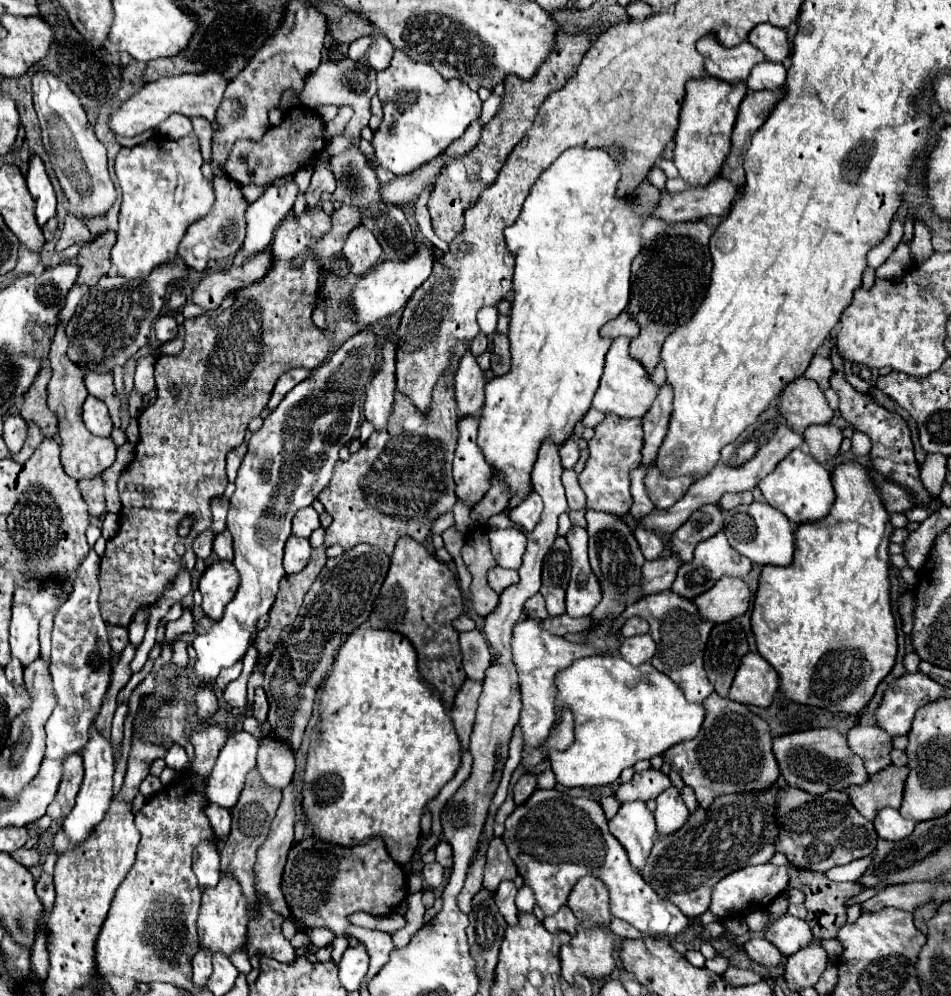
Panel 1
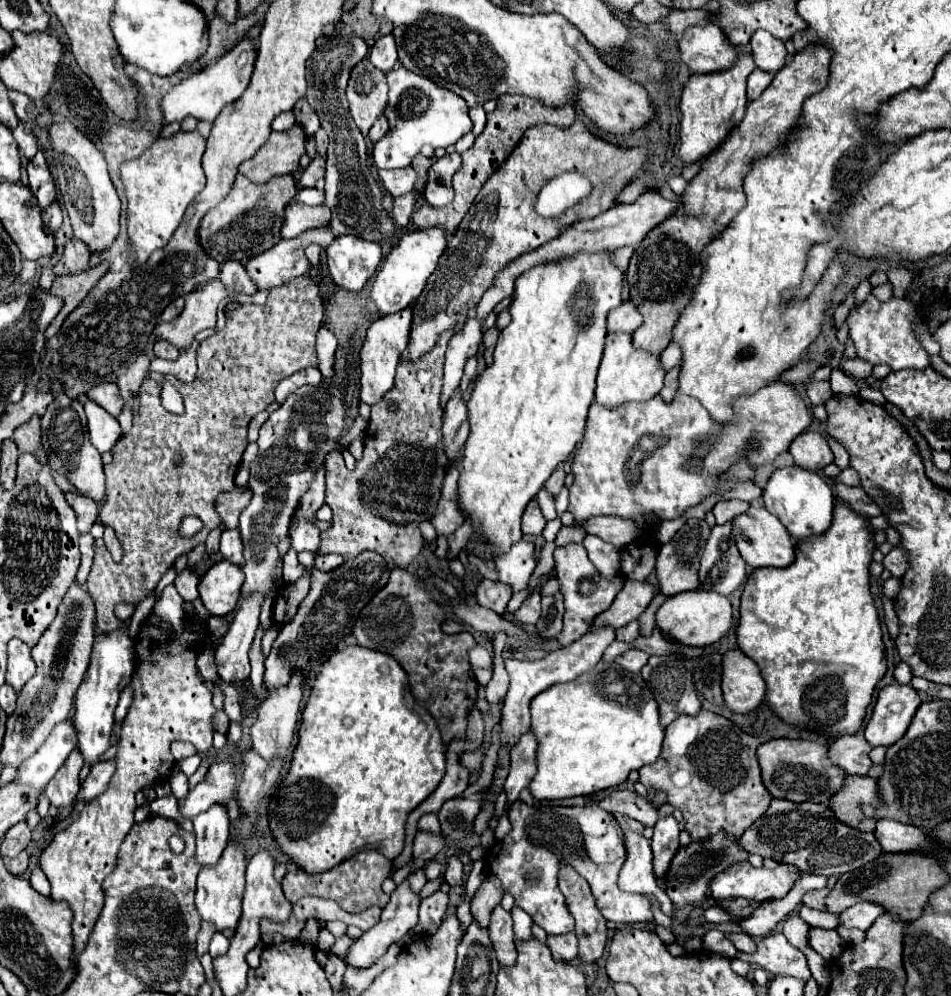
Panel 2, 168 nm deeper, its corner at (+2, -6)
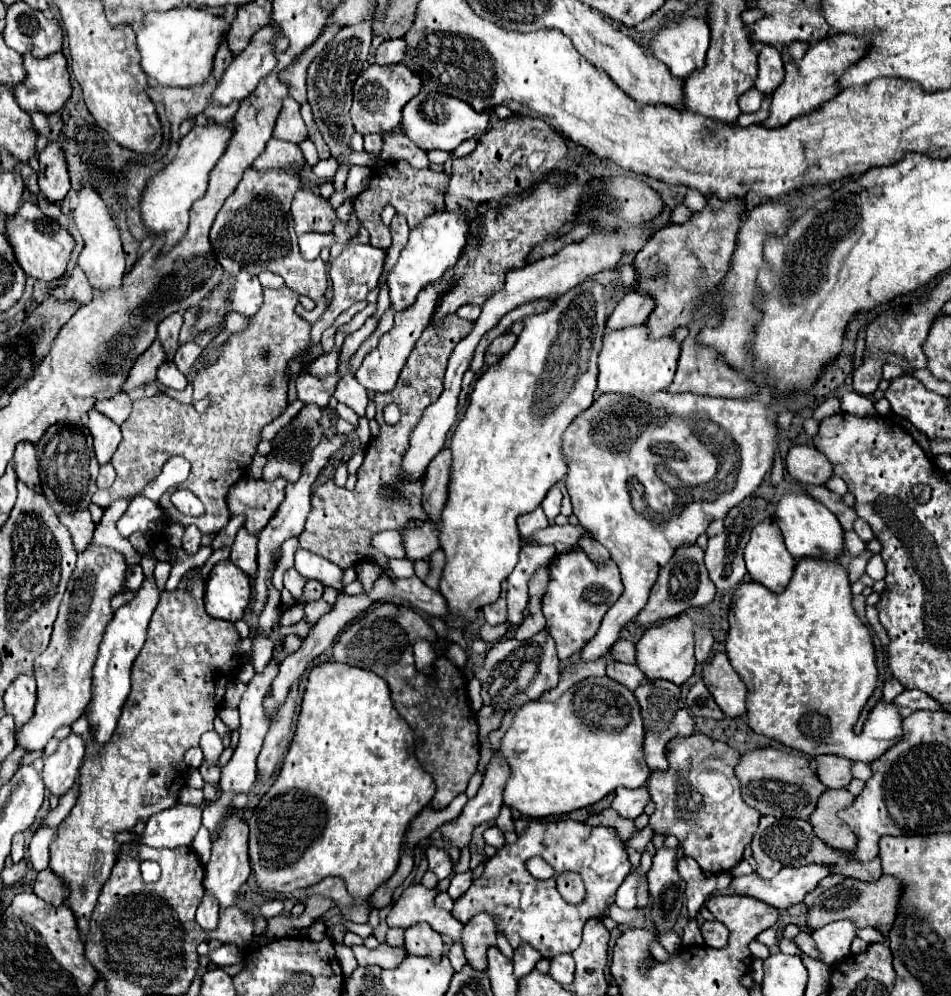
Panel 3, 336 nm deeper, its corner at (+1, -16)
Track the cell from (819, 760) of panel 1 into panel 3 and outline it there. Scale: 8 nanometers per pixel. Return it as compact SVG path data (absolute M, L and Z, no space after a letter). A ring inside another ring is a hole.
M761 748L745 752L735 768L735 774L741 780L743 800L749 806L757 808L761 814L771 814L777 818L809 820L819 800L819 794L827 792L823 784L819 784L819 778L815 776L809 758L779 748Z

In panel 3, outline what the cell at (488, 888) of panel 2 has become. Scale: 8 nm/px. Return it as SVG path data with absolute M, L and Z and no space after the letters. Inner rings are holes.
M479 914L473 916L461 934L461 942L465 948L465 956L467 962L477 968L477 970L485 970L487 968L487 948L495 946L495 920L491 920L491 916L487 914Z

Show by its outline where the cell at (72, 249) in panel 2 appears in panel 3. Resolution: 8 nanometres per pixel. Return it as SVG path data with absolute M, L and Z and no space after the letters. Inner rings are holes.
M75 266L75 270L71 272L71 276L67 278L67 282L63 286L53 288L51 292L57 300L77 300L81 304L87 304L93 298L93 290L87 284L87 276L83 276L83 270L79 266Z

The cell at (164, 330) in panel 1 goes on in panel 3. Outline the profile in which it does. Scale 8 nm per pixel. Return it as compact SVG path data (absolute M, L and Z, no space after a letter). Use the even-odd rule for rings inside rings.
M163 362L157 370L157 380L175 390L185 390L187 386L187 378L177 370L175 362Z

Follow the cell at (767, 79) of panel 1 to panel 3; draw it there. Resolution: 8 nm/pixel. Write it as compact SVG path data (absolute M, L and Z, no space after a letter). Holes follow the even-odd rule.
M757 88L747 90L747 92L739 98L739 108L741 108L741 112L757 112L757 110L761 108L763 98L765 98L765 94L759 92Z

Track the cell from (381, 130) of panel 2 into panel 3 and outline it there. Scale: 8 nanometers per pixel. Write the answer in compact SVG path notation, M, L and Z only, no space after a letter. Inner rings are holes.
M385 132L383 134L383 146L381 146L381 158L387 162L405 160L413 164L415 168L429 168L429 158L423 154L405 134L401 132Z

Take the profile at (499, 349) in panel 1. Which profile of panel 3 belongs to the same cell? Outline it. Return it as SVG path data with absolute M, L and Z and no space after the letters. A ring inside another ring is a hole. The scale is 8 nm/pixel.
M503 334L503 336L495 338L495 340L489 344L487 352L485 352L485 364L487 364L487 366L495 364L503 354L507 354L507 348L513 348L515 340L517 340L515 334Z

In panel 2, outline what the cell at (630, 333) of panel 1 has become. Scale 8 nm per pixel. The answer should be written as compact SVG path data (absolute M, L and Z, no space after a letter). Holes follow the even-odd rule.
M624 300L618 308L608 312L608 332L632 334L642 324L642 316L630 300Z

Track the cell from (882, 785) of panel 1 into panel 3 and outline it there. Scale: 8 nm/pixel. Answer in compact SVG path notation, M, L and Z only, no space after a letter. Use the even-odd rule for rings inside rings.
M845 788L839 790L827 790L811 814L809 822L815 828L815 834L825 840L829 846L839 848L839 850L853 850L857 844L857 836L851 832L847 824L839 820L839 810L847 808L853 802L853 794Z

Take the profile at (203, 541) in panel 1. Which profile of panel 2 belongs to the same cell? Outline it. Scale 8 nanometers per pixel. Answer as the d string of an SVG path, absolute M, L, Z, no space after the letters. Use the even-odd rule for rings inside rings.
M218 526L214 528L208 538L206 538L206 552L218 552L218 546L220 546L220 534L226 530L226 526Z

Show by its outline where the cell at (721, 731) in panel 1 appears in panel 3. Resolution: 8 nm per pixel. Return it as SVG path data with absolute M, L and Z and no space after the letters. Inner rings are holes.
M701 732L677 736L669 742L669 768L653 770L647 780L651 800L657 804L649 824L659 834L675 836L685 856L695 858L703 872L729 872L739 864L743 850L759 826L761 814L745 804L739 778L735 776L739 756L741 754L729 744Z

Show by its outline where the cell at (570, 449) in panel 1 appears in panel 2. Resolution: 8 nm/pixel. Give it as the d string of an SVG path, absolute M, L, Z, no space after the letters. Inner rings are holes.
M556 468L554 474L546 480L544 490L546 490L554 500L556 500L556 496L558 496L560 490L562 490L562 486L564 486L564 470L562 470L562 468Z

